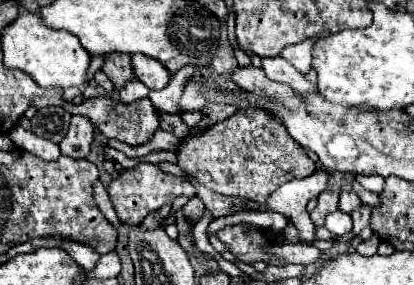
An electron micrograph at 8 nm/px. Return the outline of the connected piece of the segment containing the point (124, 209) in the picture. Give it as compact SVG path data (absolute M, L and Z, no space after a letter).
M139 163L137 167L123 171L117 179L113 179L111 185L107 187L107 193L113 203L113 209L117 211L119 221L125 225L139 225L151 211L161 209L165 203L171 203L173 199L177 199L181 195L193 197L195 187L189 181L185 181L183 177L173 177L173 175L163 173L157 165Z

